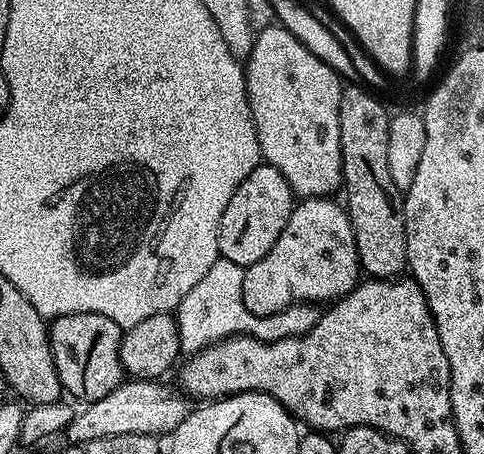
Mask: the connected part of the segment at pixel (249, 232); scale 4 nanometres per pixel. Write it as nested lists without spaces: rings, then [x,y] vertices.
[[[261,163],[237,187],[233,199],[229,199],[229,207],[225,207],[225,215],[221,215],[219,228],[219,255],[224,261],[232,261],[236,267],[246,267],[257,263],[261,255],[277,243],[277,235],[285,231],[285,223],[289,223],[289,215],[293,208],[293,194],[289,183],[277,171],[277,167]]]

